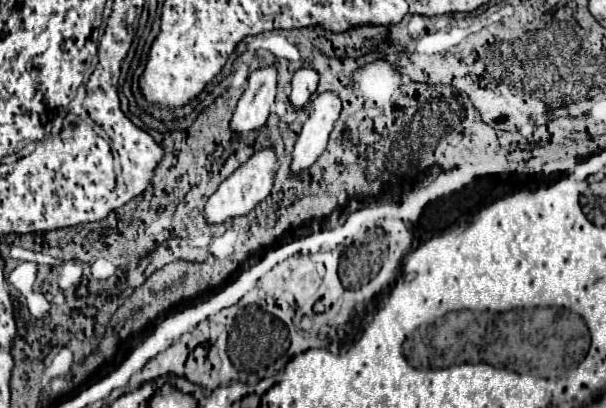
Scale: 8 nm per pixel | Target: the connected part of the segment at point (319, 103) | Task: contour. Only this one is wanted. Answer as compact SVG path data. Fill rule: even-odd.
M323 92L311 102L309 118L291 154L291 166L289 166L291 178L299 178L325 152L329 132L333 130L339 112L341 112L341 100L333 92Z

